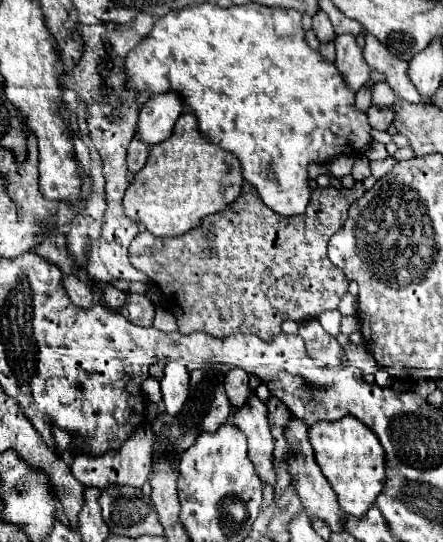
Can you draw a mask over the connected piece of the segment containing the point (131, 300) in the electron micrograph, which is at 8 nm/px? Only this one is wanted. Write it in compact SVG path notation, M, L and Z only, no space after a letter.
M127 294L125 304L123 304L119 310L113 310L113 312L119 312L121 316L129 318L129 322L133 322L133 324L137 324L137 326L151 326L151 324L153 324L153 316L155 316L155 306L153 306L153 302L151 302L147 296Z

